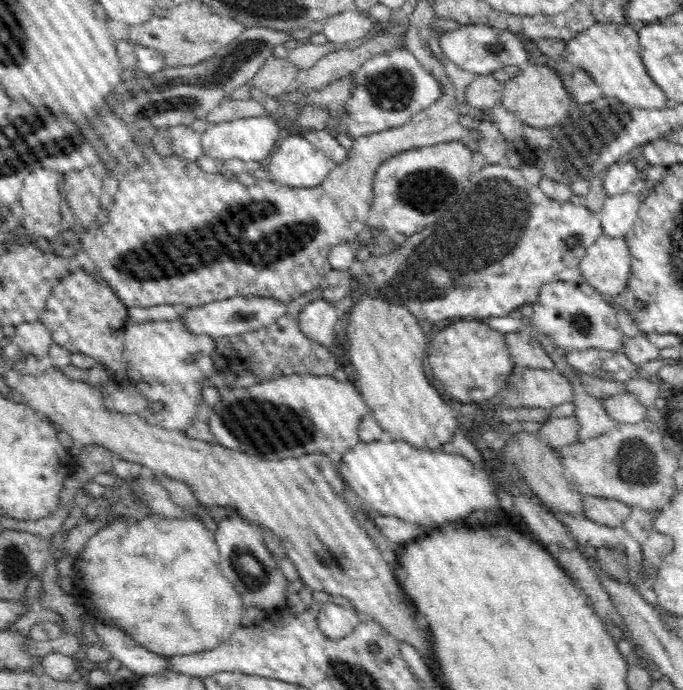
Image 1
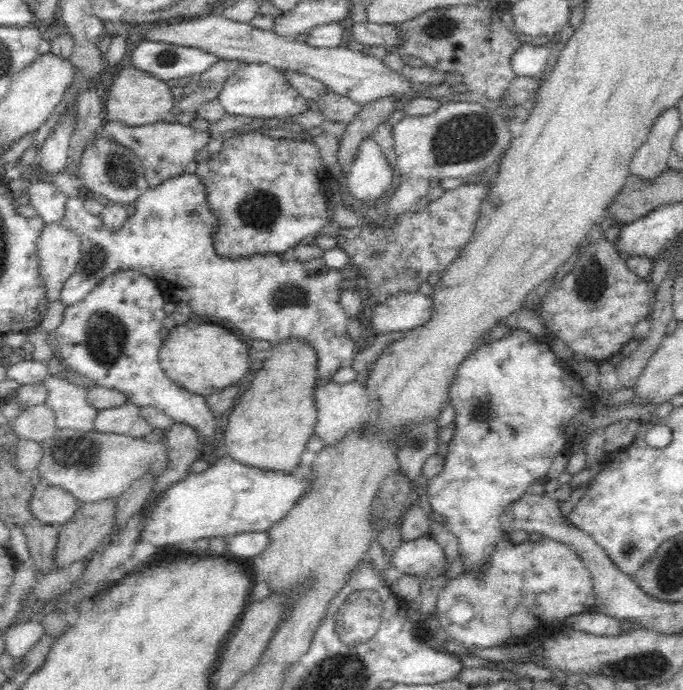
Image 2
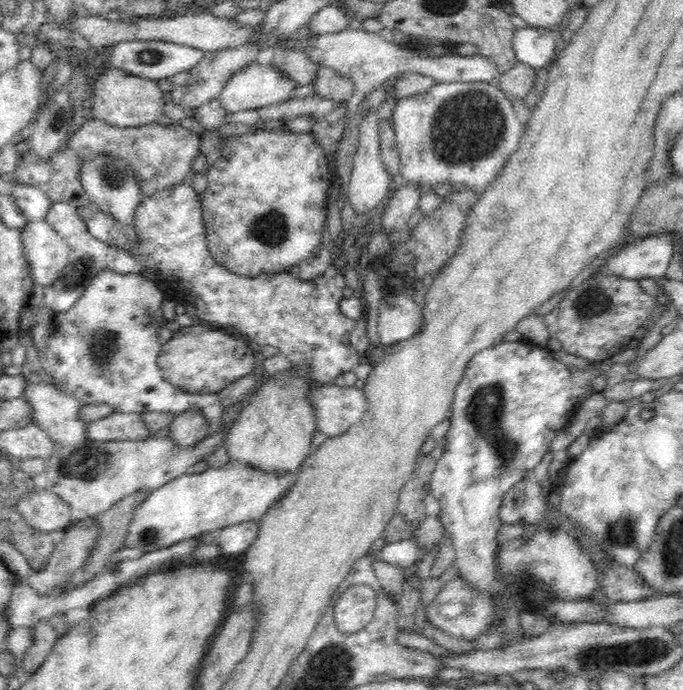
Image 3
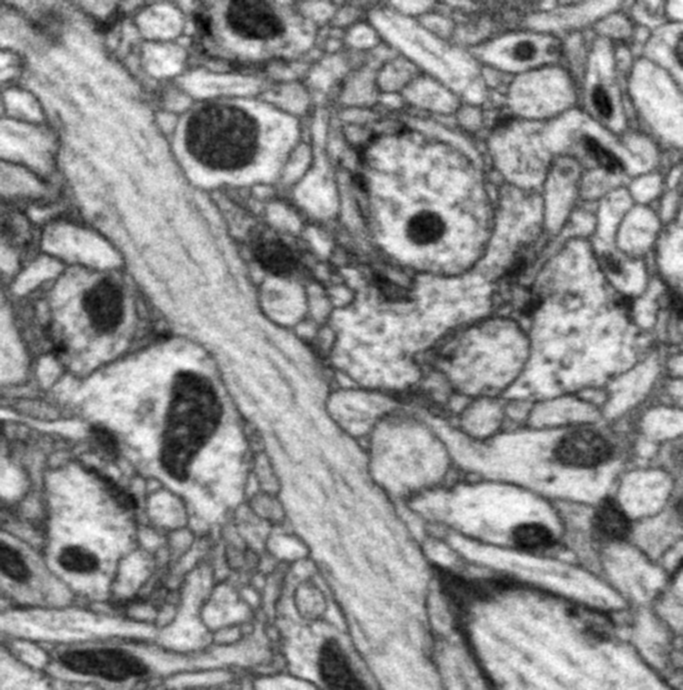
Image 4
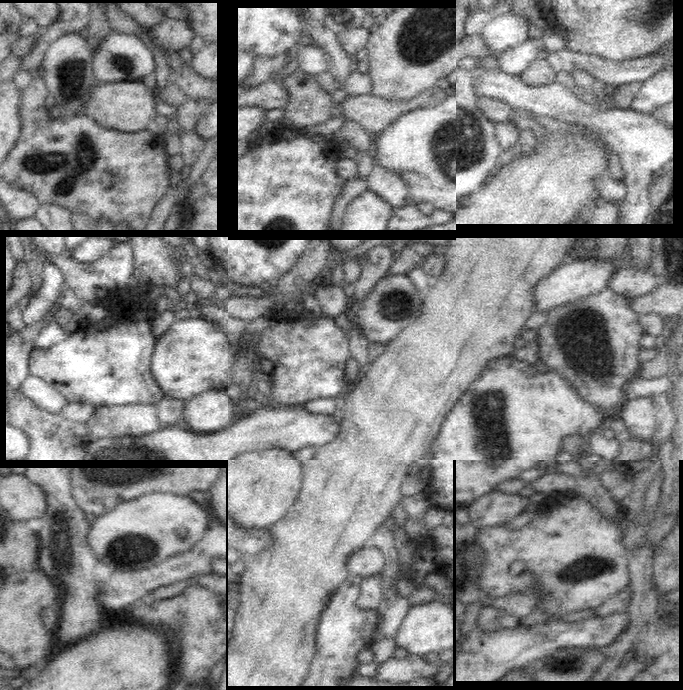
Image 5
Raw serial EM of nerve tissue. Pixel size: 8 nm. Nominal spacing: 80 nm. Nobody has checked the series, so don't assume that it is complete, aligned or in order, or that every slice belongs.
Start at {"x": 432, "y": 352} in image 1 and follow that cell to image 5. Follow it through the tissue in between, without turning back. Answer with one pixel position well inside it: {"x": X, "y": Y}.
{"x": 196, "y": 355}

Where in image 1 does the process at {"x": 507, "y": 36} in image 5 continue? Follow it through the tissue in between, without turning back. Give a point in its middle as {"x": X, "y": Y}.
{"x": 125, "y": 0}

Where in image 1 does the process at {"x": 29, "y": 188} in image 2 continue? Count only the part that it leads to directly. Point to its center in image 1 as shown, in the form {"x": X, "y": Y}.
{"x": 619, "y": 212}

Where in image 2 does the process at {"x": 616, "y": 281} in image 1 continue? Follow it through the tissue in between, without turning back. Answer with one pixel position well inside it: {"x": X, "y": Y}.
{"x": 59, "y": 251}

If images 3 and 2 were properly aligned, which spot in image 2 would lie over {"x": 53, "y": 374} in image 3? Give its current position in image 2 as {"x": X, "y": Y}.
{"x": 58, "y": 362}

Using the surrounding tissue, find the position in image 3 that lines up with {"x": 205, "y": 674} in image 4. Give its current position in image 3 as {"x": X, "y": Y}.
{"x": 472, "y": 681}

